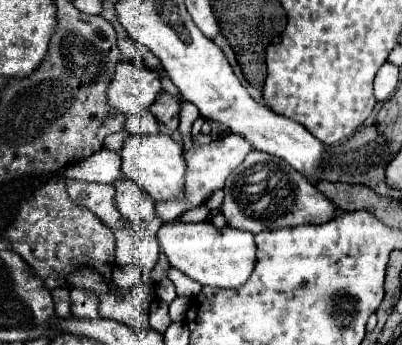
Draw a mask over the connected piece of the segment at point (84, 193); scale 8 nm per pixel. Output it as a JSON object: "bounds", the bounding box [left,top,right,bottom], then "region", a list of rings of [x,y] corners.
{"bounds":[68,179,122,223],"region":[[[68,179],[68,195],[76,205],[86,207],[94,215],[100,217],[104,223],[112,223],[116,217],[122,217],[114,207],[112,185],[98,185],[98,183],[82,183]]]}

